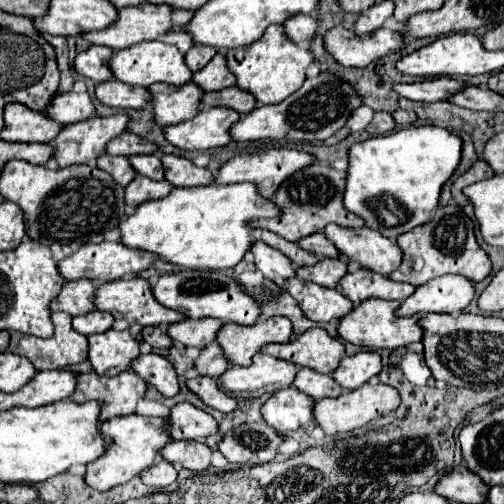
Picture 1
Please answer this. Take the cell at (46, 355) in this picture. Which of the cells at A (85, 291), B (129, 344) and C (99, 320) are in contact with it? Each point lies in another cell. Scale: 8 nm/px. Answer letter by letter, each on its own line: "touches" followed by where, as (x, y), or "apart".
A: touches (64, 312)
B: touches (88, 347)
C: touches (75, 328)

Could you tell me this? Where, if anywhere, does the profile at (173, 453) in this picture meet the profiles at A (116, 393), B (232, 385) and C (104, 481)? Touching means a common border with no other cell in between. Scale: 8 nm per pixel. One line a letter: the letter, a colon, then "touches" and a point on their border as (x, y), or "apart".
A: apart
B: apart
C: touches (162, 448)

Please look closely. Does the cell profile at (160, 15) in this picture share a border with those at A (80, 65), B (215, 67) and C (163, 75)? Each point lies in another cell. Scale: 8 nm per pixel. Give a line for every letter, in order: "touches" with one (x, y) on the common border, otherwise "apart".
A: touches (104, 45)
B: apart
C: touches (136, 44)

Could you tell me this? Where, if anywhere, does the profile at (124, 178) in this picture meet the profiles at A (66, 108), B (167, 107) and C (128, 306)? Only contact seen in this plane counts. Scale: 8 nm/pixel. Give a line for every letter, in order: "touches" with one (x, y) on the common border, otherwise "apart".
A: apart
B: apart
C: apart

